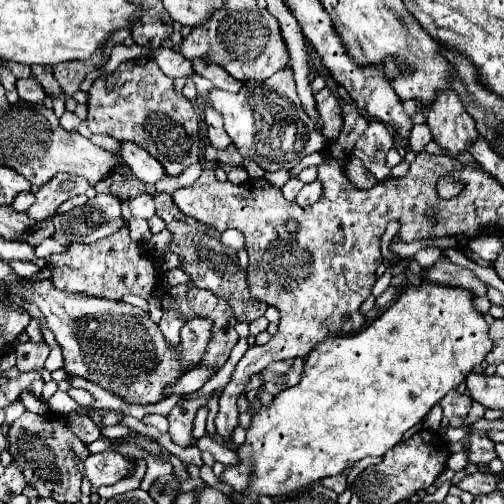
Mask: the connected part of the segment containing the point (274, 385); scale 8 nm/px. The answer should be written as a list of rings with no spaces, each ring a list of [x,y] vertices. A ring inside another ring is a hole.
[[[302,358],[272,362],[262,370],[262,390],[266,390],[272,396],[278,396],[284,388],[296,386],[300,382],[302,366],[304,366]]]

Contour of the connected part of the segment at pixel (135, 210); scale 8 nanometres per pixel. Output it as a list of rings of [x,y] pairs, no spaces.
[[[138,194],[134,198],[128,198],[128,206],[132,210],[132,216],[136,218],[152,218],[156,214],[156,208],[154,208],[154,198],[150,194]]]

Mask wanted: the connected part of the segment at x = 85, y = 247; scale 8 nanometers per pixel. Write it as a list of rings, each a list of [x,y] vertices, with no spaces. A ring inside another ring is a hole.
[[[128,226],[94,244],[70,244],[64,254],[54,254],[50,262],[54,266],[52,284],[66,292],[110,300],[120,300],[124,294],[138,294],[142,298],[148,298],[158,284],[158,274],[146,248],[130,240]]]

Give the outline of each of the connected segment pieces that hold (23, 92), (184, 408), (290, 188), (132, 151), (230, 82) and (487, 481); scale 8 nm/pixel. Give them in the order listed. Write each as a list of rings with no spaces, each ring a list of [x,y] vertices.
[[[20,78],[20,80],[16,80],[16,92],[26,102],[42,102],[46,98],[44,88],[38,84],[36,78]]]
[[[218,388],[216,392],[208,394],[208,396],[202,396],[202,398],[194,398],[194,400],[188,400],[188,402],[178,402],[172,412],[168,414],[168,422],[170,422],[170,428],[168,428],[168,434],[172,438],[174,444],[178,446],[190,446],[192,444],[192,424],[194,424],[194,416],[198,412],[198,408],[206,406],[208,400],[212,396],[220,396],[222,394],[222,388]]]
[[[290,178],[290,180],[284,184],[284,198],[286,198],[288,202],[294,202],[296,194],[302,190],[302,186],[304,186],[304,182],[302,182],[300,178]]]
[[[122,142],[120,146],[120,156],[122,160],[130,166],[132,174],[140,180],[140,182],[148,182],[148,184],[156,184],[162,176],[164,176],[164,168],[158,164],[158,160],[154,160],[144,148],[130,144],[130,142]]]
[[[194,60],[192,62],[192,68],[196,74],[208,78],[216,88],[220,90],[228,90],[228,92],[238,92],[242,82],[238,82],[236,78],[232,78],[228,72],[224,72],[224,68],[216,66],[216,64],[210,64],[206,60]]]
[[[474,472],[474,474],[468,474],[464,476],[456,486],[464,492],[470,492],[470,494],[488,494],[488,492],[494,492],[496,490],[496,480],[498,476],[494,474],[482,474],[482,472]]]

